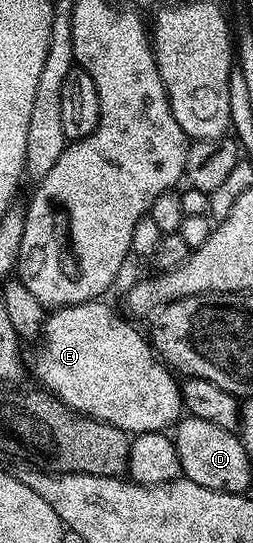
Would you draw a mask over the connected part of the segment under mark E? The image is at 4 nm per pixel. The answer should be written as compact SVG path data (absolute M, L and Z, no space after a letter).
M103 301L60 307L46 316L41 340L43 348L35 359L35 375L42 386L56 395L72 411L108 423L117 429L140 435L146 431L166 432L174 428L184 414L183 392L176 376L157 358L150 342L131 323L126 323Z

